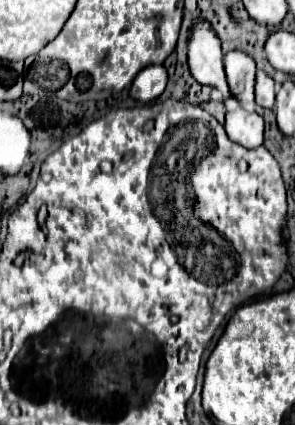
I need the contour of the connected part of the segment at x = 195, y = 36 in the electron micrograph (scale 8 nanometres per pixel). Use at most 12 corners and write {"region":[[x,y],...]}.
{"region":[[204,18],[188,28],[188,66],[202,86],[231,98],[220,40]]}

